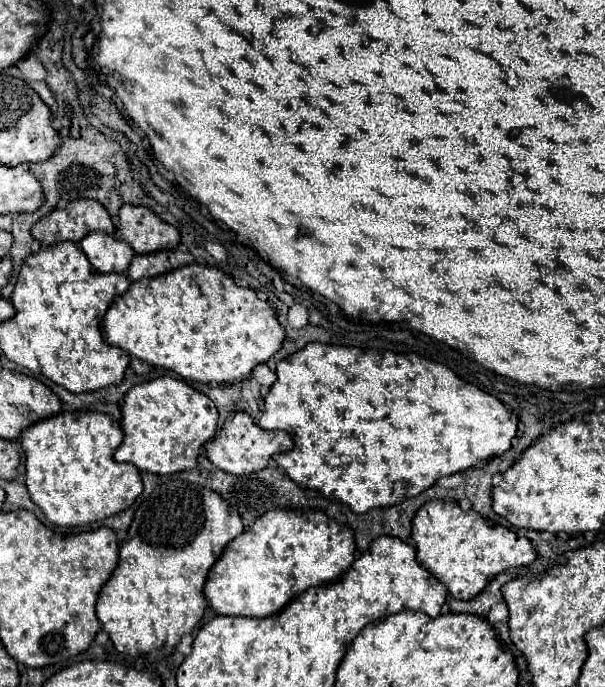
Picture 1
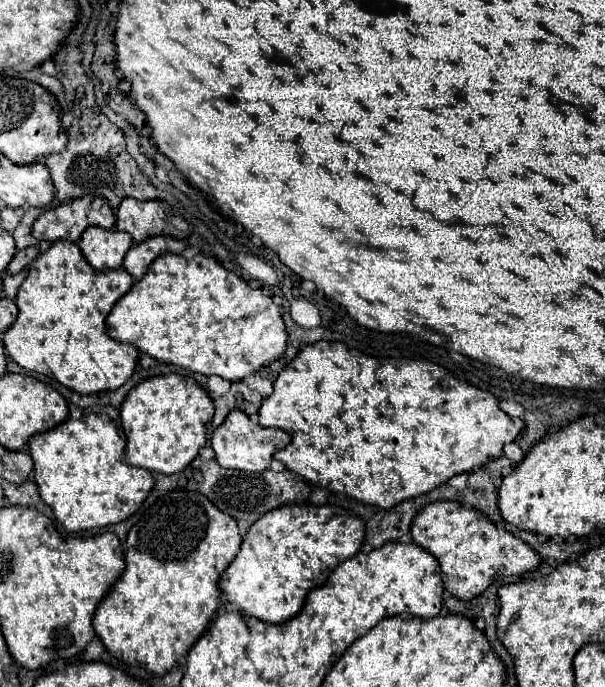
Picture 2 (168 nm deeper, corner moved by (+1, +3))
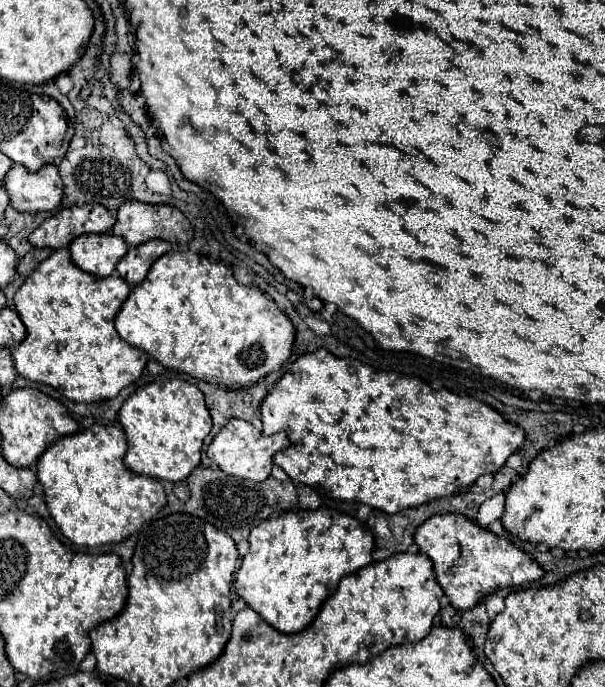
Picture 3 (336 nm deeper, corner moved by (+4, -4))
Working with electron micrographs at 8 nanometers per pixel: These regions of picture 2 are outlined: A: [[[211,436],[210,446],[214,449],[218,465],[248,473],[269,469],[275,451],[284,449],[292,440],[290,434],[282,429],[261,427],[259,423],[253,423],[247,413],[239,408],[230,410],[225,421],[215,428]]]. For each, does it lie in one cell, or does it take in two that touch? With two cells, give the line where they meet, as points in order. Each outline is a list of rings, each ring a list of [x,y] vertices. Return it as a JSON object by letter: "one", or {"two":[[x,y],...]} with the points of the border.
{"A":"one"}

